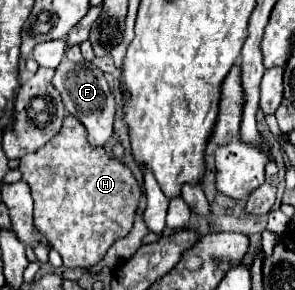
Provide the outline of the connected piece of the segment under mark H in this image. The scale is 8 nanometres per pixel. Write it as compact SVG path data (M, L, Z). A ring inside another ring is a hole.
M66 114L58 136L36 152L22 156L20 170L32 190L34 224L50 240L50 246L58 250L64 266L94 266L116 240L130 232L140 200L138 182L130 168L104 148L88 142L86 128L76 116Z

